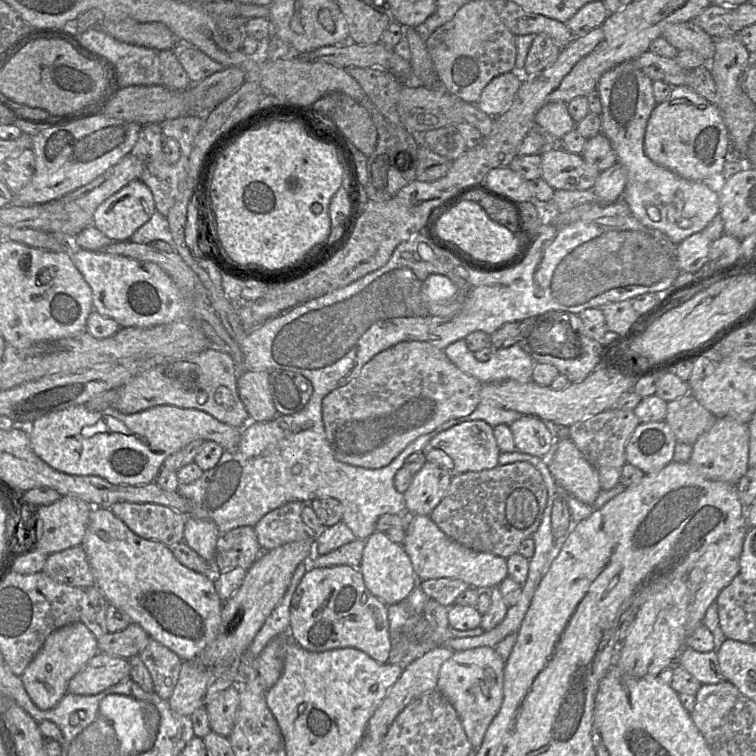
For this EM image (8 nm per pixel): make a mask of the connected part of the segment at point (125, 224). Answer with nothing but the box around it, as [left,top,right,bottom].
[93,180,155,242]

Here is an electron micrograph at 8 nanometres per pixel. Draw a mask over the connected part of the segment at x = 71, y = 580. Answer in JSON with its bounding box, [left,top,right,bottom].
[42,546,96,589]

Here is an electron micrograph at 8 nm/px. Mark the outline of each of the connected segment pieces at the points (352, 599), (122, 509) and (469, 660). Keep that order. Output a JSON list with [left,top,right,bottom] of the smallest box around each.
[[289,565,391,664],[110,502,186,546],[437,646,505,750]]

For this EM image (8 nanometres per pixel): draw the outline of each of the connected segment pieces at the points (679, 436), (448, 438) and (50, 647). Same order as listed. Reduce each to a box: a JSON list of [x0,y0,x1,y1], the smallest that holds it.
[[664,393,716,445],[422,421,501,477],[21,621,98,710]]

